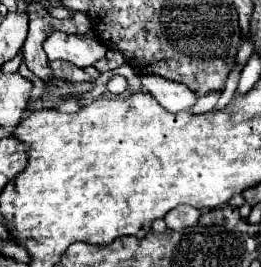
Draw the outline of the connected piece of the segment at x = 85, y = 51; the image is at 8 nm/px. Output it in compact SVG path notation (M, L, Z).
M55 31L45 41L45 53L53 59L65 59L81 69L93 65L95 61L103 59L107 53L107 47L99 41L85 39L81 35L67 35L61 31Z

